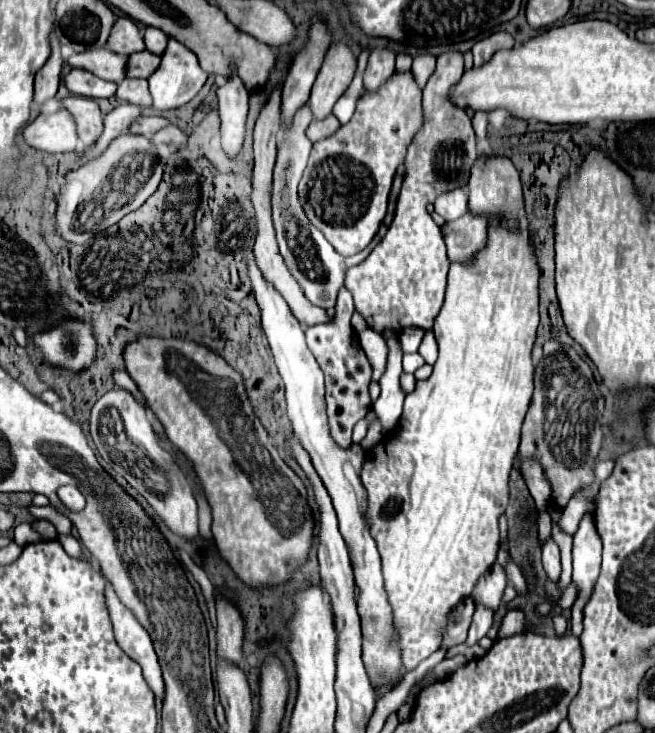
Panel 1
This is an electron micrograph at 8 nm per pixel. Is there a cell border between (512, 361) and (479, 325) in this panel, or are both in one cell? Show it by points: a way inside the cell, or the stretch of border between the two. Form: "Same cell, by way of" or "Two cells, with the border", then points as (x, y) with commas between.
Same cell, by way of (493, 345)

